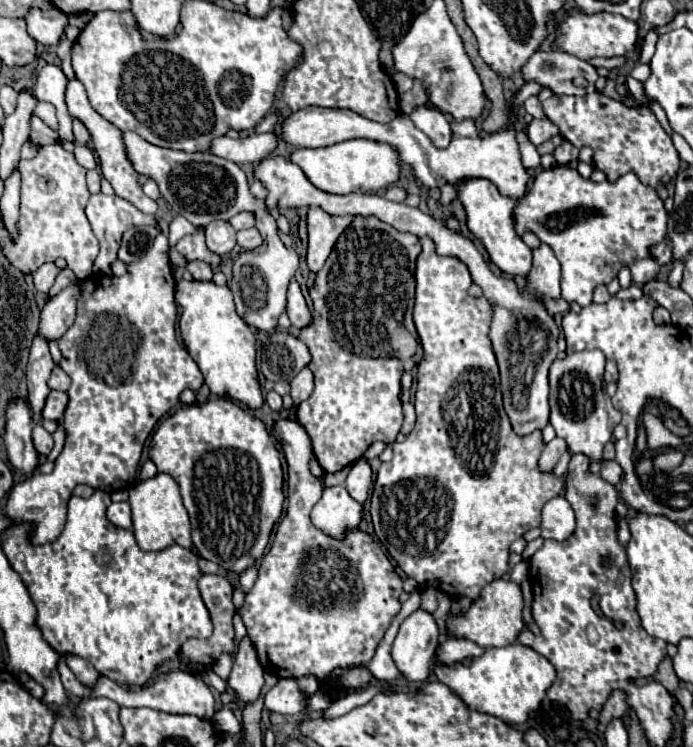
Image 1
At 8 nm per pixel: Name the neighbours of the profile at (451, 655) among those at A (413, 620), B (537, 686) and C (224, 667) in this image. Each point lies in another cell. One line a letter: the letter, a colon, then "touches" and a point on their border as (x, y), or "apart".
A: touches (437, 649)
B: touches (450, 663)
C: apart

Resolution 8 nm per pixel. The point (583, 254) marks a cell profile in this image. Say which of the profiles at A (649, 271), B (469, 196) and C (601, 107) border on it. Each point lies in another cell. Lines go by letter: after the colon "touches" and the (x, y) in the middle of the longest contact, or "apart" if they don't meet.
A: touches (640, 258)
B: touches (514, 220)
C: touches (636, 176)

